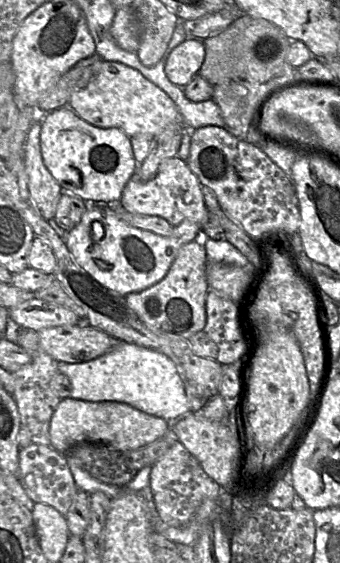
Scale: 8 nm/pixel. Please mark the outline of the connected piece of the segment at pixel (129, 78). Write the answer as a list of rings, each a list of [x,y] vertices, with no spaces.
[[[98,60],[92,64],[93,76],[85,86],[74,91],[68,101],[69,107],[83,120],[99,128],[118,128],[128,137],[145,133],[160,134],[169,126],[184,125],[181,114],[170,97],[145,78],[139,71],[123,63]]]

